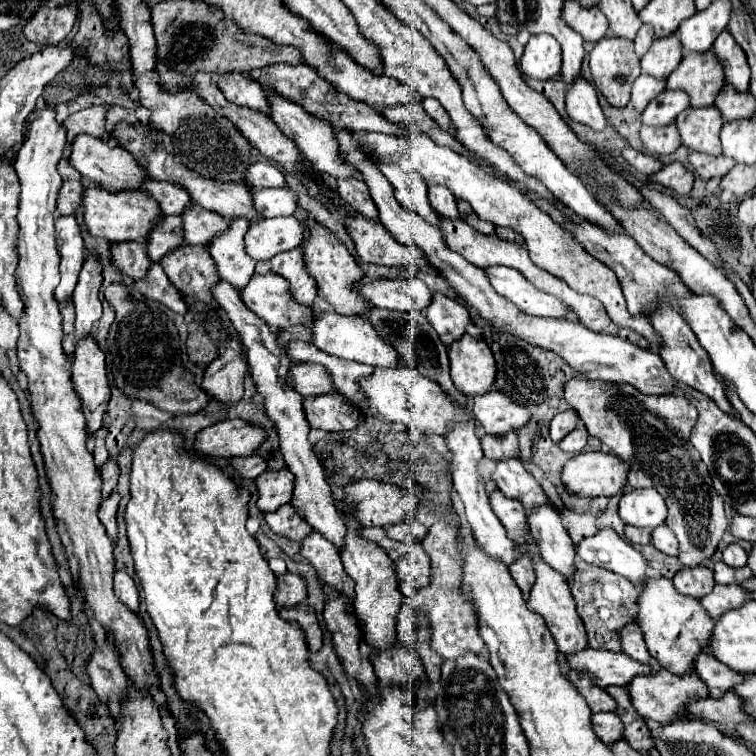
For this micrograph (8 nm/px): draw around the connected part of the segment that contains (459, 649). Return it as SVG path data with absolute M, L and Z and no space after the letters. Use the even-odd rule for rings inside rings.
M439 521L429 527L429 533L421 541L421 545L431 561L431 579L427 587L417 589L411 607L417 615L429 617L429 629L431 629L429 647L445 659L455 659L467 651L485 656L485 645L481 643L481 639L475 637L477 619L473 607L465 603L461 595L461 555L457 545L457 529L453 525L445 525Z

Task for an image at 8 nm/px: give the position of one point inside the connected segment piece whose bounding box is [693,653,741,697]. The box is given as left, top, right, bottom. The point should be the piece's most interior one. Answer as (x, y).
(719, 678)

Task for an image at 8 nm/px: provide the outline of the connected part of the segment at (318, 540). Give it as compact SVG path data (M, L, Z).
M315 531L301 543L301 555L315 567L319 579L333 587L339 595L345 599L355 599L355 583L349 579L349 575L343 569L341 557L333 543L329 543L325 537L317 535Z

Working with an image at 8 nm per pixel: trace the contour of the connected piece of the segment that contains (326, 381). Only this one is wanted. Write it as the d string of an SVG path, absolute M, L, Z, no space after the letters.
M295 363L287 373L287 385L295 389L301 397L313 397L321 393L329 393L333 383L325 367L309 365L309 363Z

